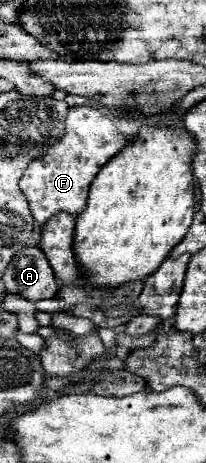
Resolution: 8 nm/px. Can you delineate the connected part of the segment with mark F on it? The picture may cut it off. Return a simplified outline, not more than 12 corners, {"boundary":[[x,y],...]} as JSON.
{"boundary":[[72,107],[62,139],[20,179],[36,223],[80,215],[126,137]]}

